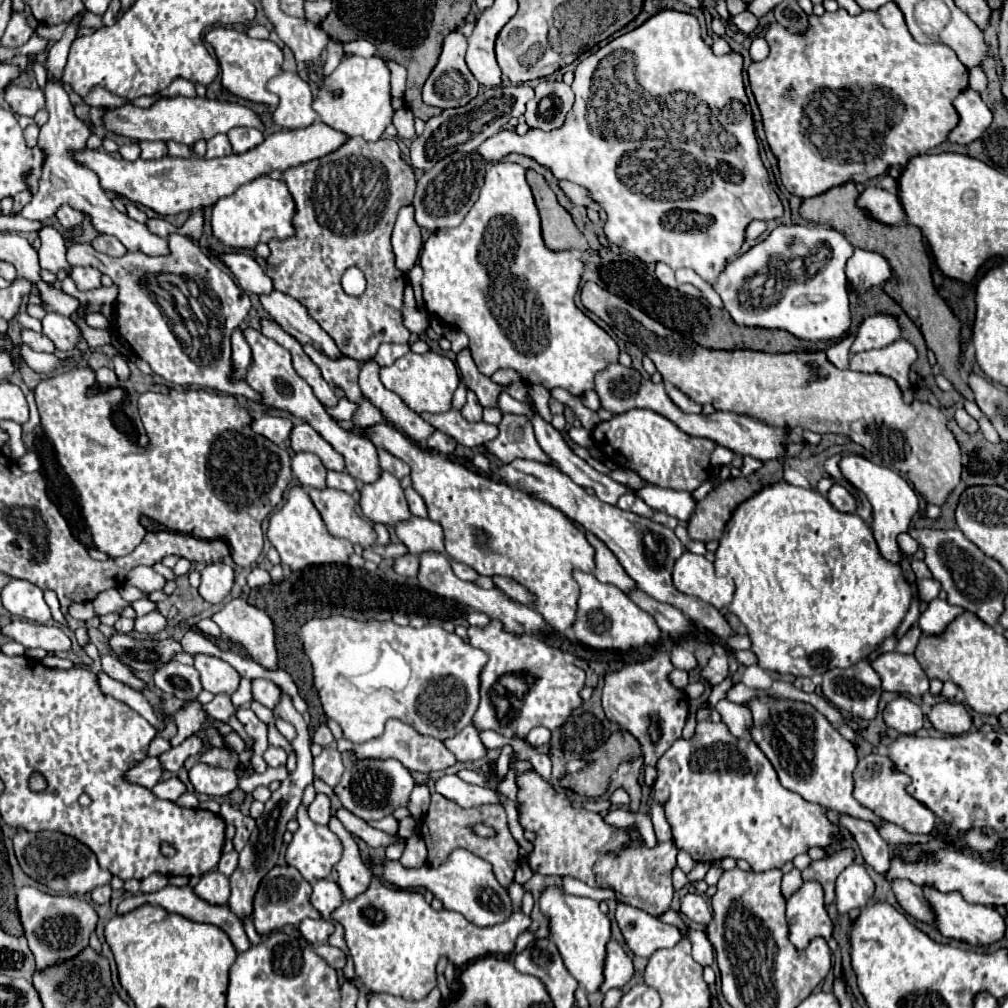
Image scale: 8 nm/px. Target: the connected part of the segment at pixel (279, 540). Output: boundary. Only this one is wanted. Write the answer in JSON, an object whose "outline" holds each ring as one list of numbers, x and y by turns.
{"outline":[[291,487,285,505,271,517,267,537,271,545,277,549,281,563,291,567,293,571,299,571,307,565,331,565,331,563,347,563,349,555,353,553,353,545,347,539,333,537,319,511,311,503,309,495,303,491,303,487]]}

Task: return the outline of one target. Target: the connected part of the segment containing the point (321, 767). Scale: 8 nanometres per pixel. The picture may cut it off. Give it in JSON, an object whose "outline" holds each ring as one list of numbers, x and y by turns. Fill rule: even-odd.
{"outline":[[325,747,323,753,315,757,315,775,319,775,329,787,335,787,339,783,339,777,343,775,341,753,337,749]]}

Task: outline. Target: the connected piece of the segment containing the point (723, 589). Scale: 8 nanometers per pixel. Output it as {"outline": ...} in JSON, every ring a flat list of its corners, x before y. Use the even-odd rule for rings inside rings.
{"outline":[[685,551,673,567,673,585,685,595,699,597,701,601,721,609,731,603,735,585,729,577,715,575,713,563,703,555]]}

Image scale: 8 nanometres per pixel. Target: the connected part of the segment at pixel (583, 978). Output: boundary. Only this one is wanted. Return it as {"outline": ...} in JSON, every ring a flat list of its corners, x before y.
{"outline":[[549,887,543,891,539,899,541,911,547,915,551,939,555,941,565,967,569,973,579,981,579,985,587,993,595,993,603,985,603,969,607,959,607,941,611,939,611,921,609,917,599,909,599,903,587,897,575,897,559,891,557,887]]}

